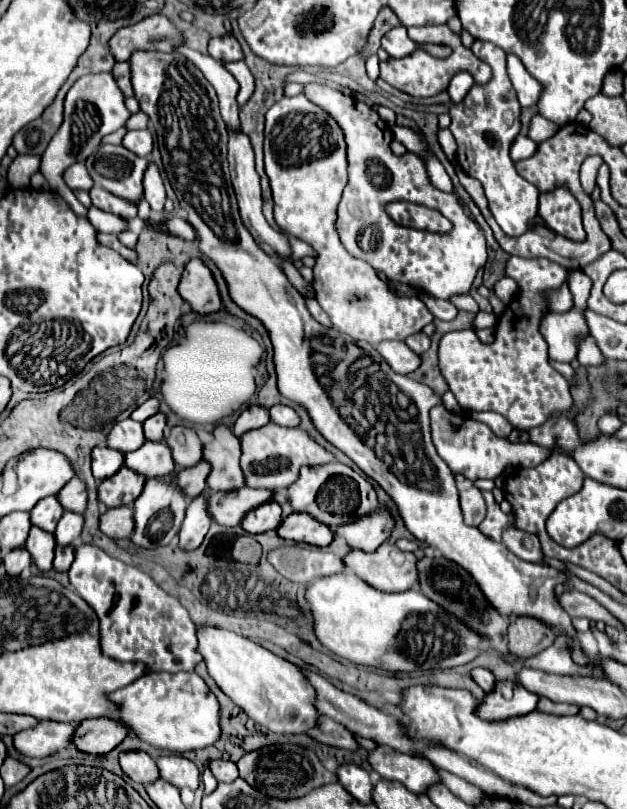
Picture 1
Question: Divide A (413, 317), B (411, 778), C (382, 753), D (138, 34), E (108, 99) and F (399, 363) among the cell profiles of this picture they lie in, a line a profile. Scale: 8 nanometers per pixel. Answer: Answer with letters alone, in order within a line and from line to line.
A
B C
D
E
F

